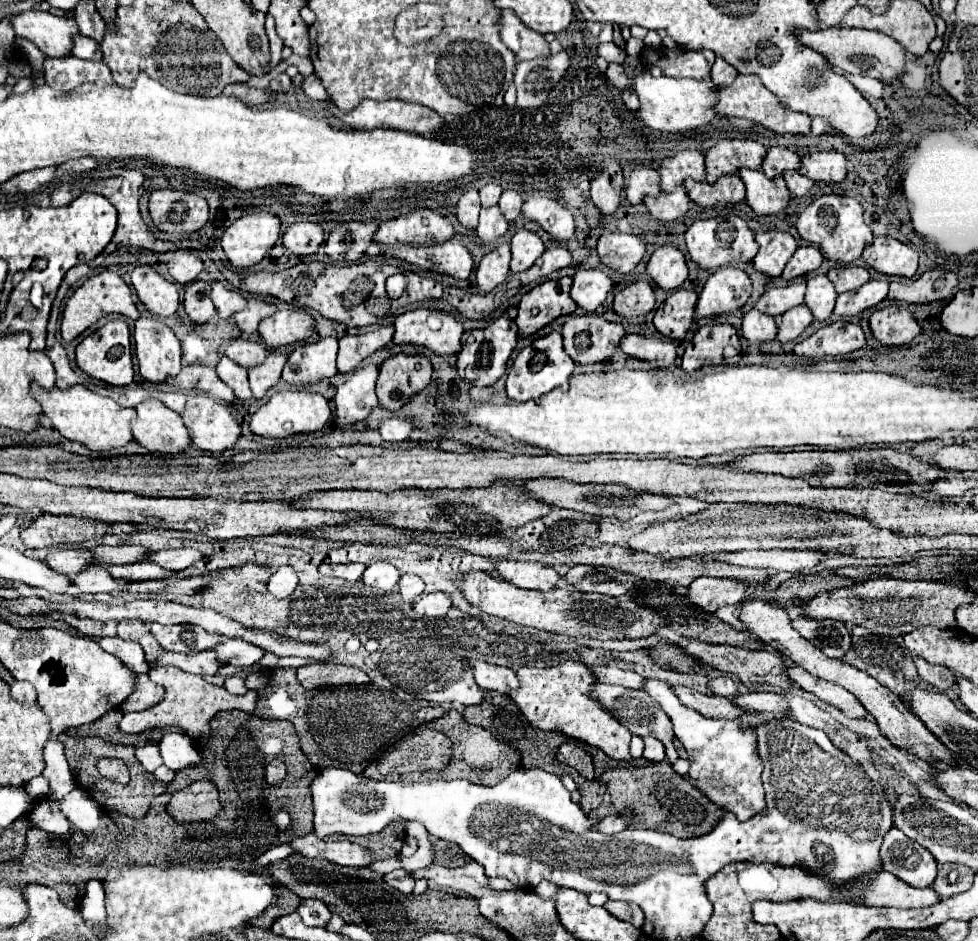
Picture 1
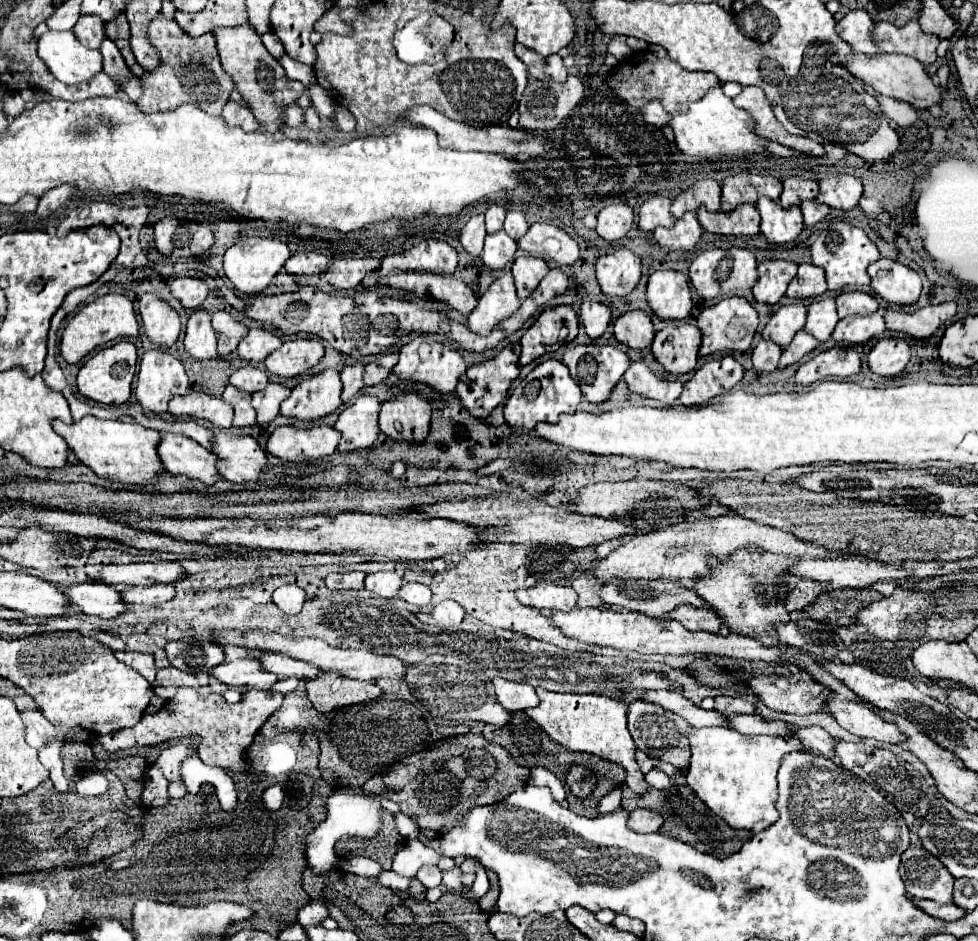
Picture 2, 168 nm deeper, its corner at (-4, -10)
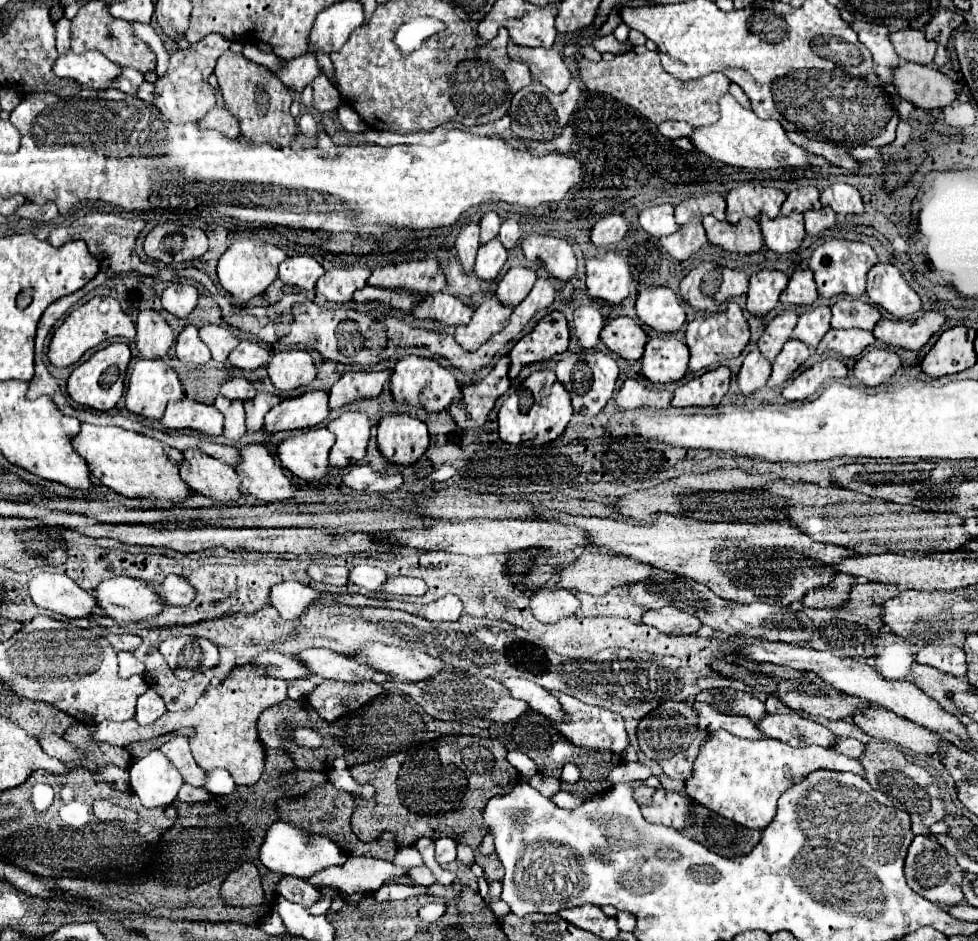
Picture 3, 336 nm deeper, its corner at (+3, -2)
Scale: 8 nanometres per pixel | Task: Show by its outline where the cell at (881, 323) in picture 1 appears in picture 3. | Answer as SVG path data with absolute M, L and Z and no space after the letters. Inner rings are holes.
M874 348L866 352L854 366L854 376L868 388L886 384L900 368L900 360L892 350Z

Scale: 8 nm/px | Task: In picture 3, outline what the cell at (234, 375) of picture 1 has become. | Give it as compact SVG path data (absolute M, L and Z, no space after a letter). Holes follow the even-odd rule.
M216 398L214 406L222 412L224 416L224 438L236 442L246 434L246 424L244 424L244 406L242 402L228 402L226 398Z

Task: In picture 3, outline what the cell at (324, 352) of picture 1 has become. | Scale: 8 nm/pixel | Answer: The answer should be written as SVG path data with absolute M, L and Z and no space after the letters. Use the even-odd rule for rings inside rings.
M308 392L298 398L286 398L274 406L264 418L264 430L274 434L282 430L312 428L320 424L328 414L328 394Z

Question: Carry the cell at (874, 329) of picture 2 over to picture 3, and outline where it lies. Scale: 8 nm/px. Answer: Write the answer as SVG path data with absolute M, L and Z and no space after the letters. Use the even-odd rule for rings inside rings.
M830 330L818 344L818 354L832 352L840 358L858 358L868 346L874 344L874 336L866 330Z

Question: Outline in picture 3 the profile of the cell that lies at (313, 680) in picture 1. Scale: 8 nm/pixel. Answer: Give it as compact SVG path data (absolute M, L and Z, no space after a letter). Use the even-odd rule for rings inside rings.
M324 680L312 694L310 704L312 708L326 720L336 722L348 712L358 710L360 706L368 704L372 698L380 696L384 688L376 682L362 682L362 684L350 684L350 682L338 682L338 680Z

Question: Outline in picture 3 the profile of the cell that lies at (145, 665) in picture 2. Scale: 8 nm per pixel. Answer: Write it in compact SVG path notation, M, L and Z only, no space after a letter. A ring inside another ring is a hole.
M118 652L120 660L120 676L130 678L134 674L144 674L144 664L132 652Z

